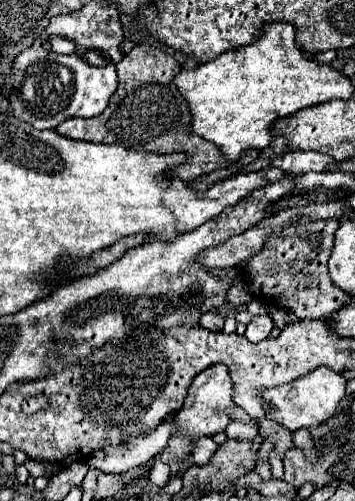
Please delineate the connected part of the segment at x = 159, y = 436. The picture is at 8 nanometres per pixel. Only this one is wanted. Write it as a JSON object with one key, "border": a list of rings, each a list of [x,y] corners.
{"border":[[[175,421],[162,422],[154,432],[132,440],[124,448],[104,448],[86,464],[94,468],[102,468],[104,472],[126,472],[132,466],[148,462],[156,452],[163,450],[170,436],[177,432]]]}

